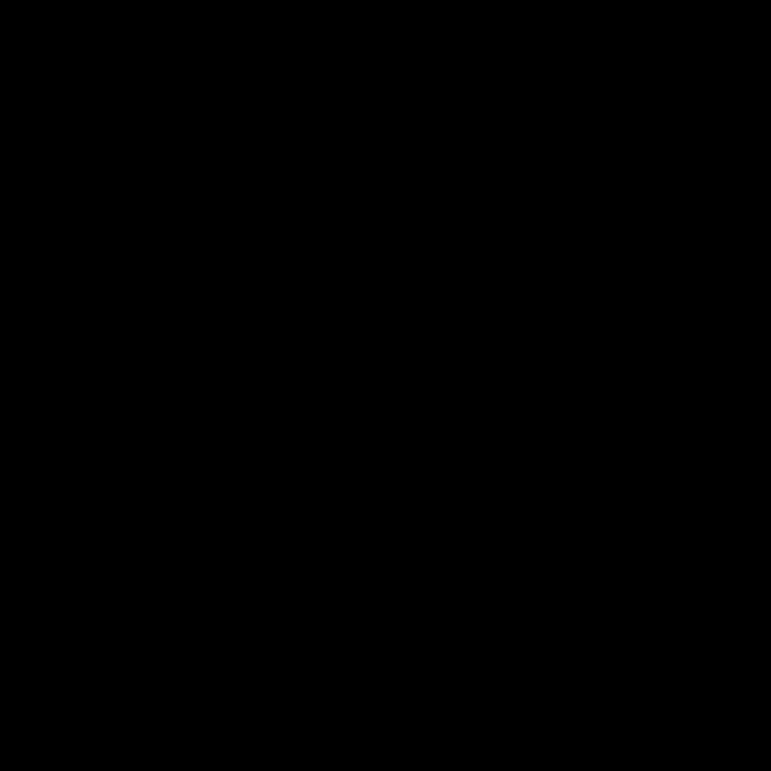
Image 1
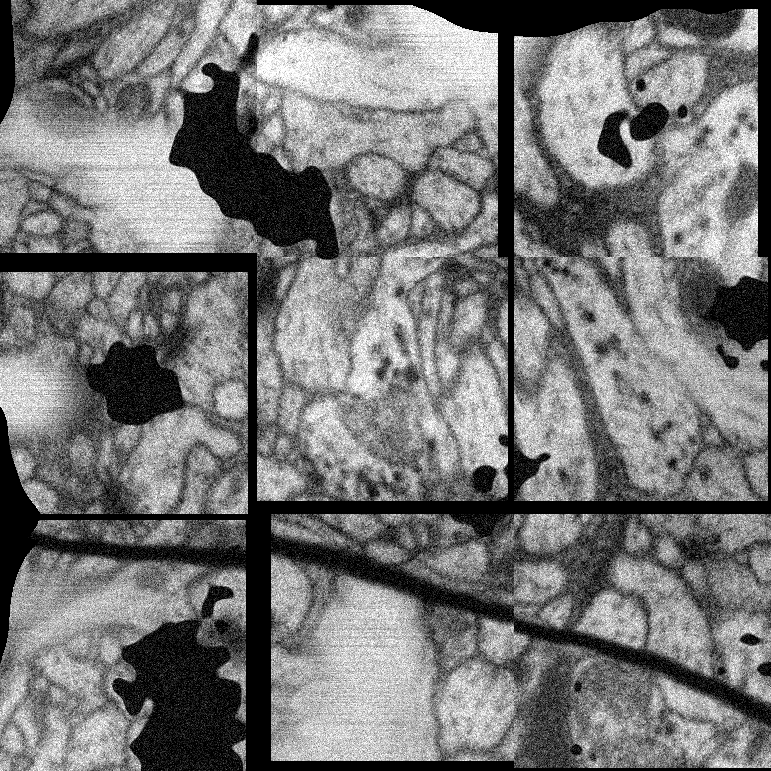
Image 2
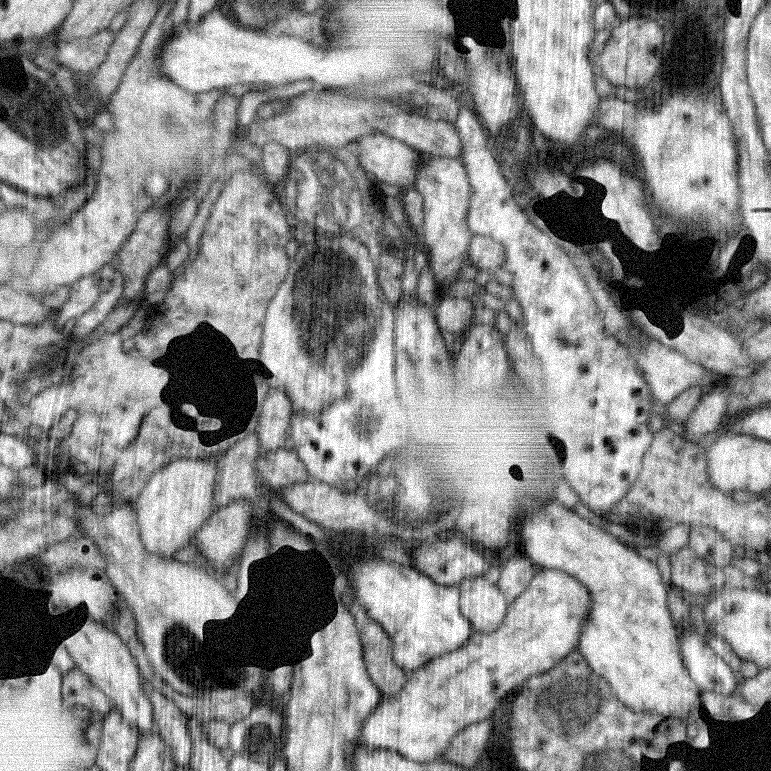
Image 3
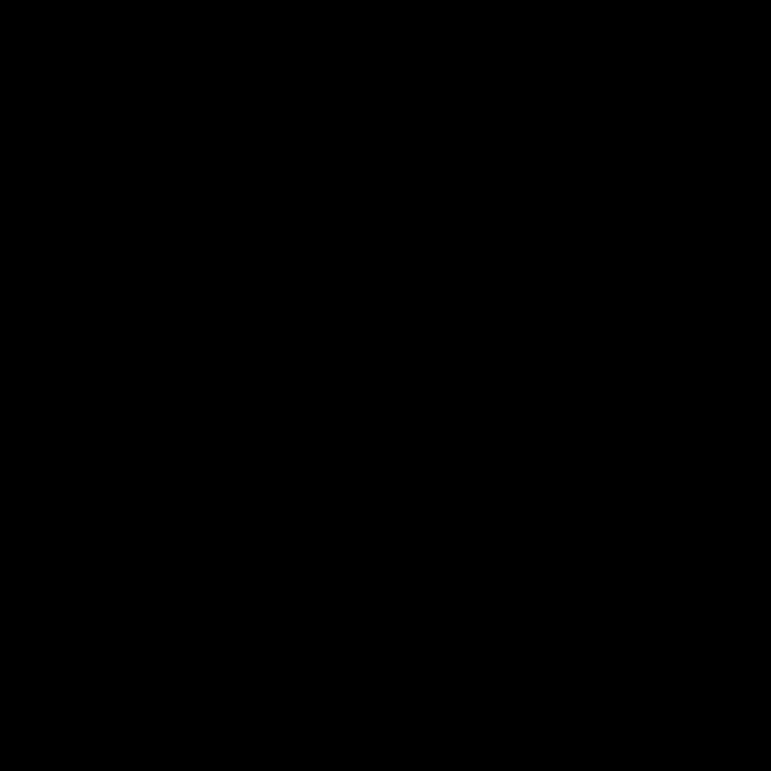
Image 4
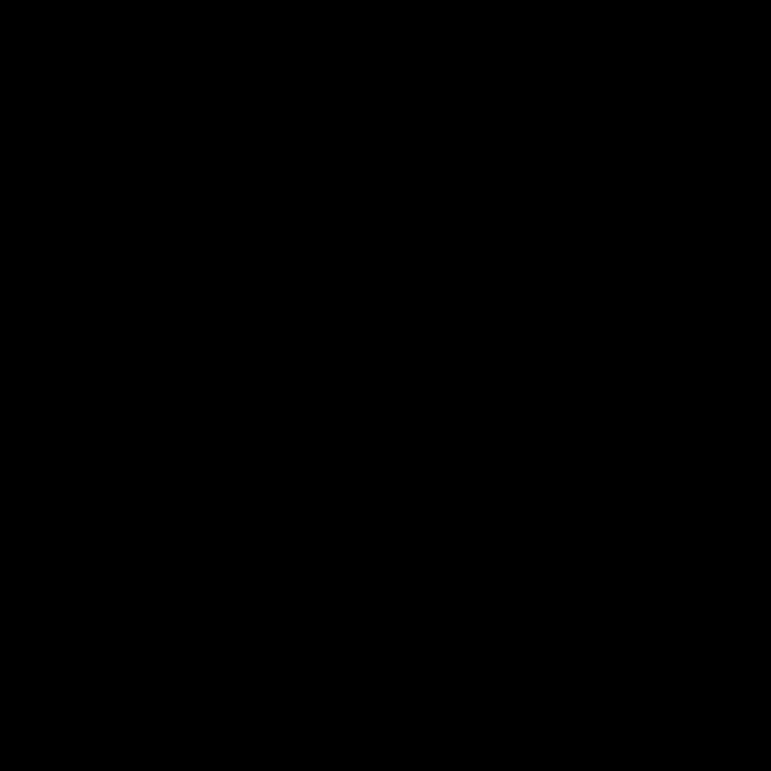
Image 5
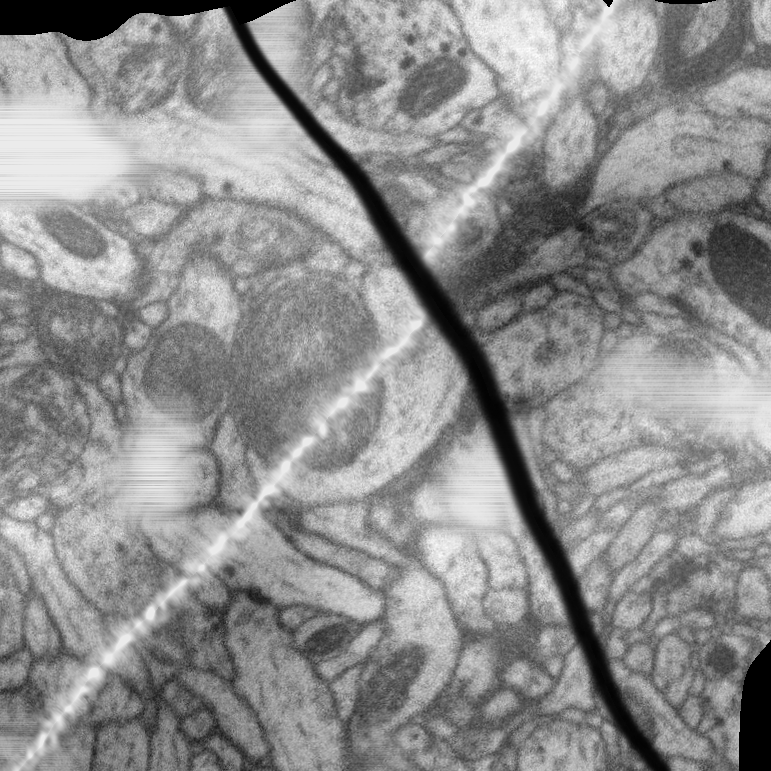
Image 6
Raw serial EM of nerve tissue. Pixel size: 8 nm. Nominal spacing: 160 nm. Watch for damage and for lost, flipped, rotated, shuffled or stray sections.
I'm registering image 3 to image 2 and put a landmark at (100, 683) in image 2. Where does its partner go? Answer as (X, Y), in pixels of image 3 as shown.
(66, 696)

